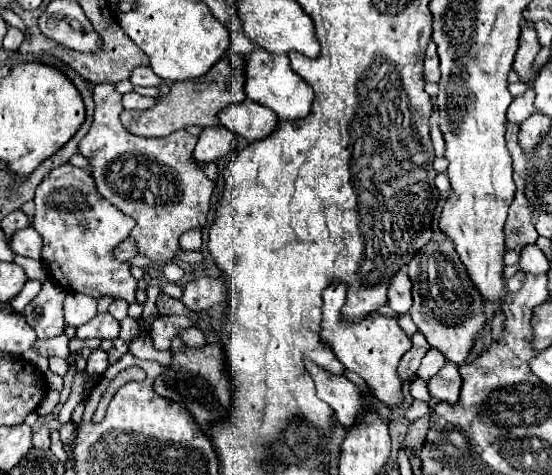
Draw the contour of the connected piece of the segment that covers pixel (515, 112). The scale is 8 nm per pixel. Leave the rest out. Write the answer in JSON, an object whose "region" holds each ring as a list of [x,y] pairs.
{"region":[[[529,88],[525,94],[513,98],[509,110],[507,110],[507,118],[515,124],[521,124],[527,116],[531,116],[531,112],[535,110],[533,108],[533,98],[535,98],[535,92]]]}

